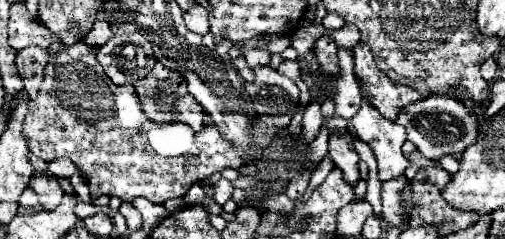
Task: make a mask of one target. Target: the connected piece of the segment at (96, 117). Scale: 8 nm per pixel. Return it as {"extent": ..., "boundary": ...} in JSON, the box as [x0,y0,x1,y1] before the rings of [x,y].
{"extent":[23,41,245,203],"boundary":[[[55,41],[49,45],[45,79],[39,89],[39,97],[29,103],[29,111],[23,123],[23,133],[33,155],[45,161],[59,157],[71,159],[81,169],[85,179],[91,181],[93,197],[117,196],[124,202],[132,202],[135,197],[147,197],[153,203],[165,203],[167,199],[183,197],[195,181],[203,181],[205,177],[211,177],[225,167],[239,169],[245,163],[241,153],[213,125],[205,127],[205,131],[191,131],[183,123],[151,123],[141,109],[135,89],[115,85],[105,75],[101,63],[97,63],[97,49],[97,45],[87,45],[85,41],[77,41],[73,45]]]}

